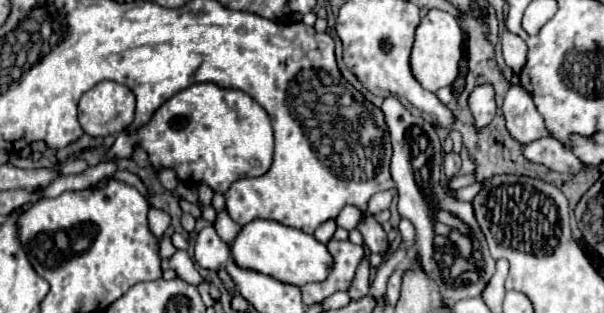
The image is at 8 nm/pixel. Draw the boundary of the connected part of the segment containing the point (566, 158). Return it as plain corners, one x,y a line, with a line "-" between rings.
549,137
537,139
529,147
523,147
523,155
529,161
541,163
557,173
579,173
587,167
573,151
565,151
565,147
561,147
561,143
557,143
555,139
549,139

